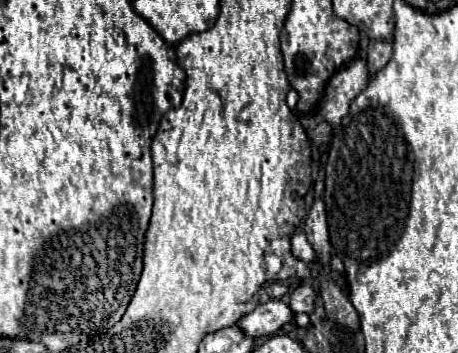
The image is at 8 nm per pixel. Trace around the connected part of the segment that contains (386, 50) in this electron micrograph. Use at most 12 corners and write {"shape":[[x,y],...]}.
{"shape":[[371,41],[367,67],[373,77],[391,59],[389,41]]}

